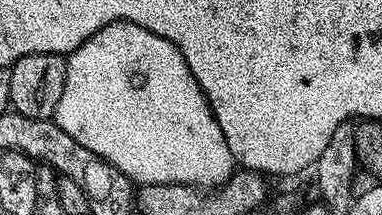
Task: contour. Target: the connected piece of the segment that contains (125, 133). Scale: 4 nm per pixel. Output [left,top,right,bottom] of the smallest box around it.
[57,20,235,190]

